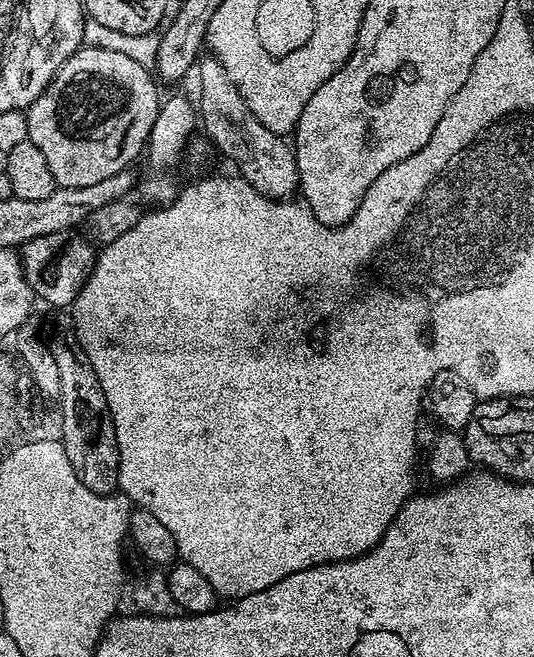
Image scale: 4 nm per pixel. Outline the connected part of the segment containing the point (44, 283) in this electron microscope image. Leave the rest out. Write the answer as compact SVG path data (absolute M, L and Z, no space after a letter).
M69 230L30 238L19 249L18 255L24 280L32 287L33 297L37 301L45 300L56 308L68 310L90 278L98 252L93 241L83 231Z

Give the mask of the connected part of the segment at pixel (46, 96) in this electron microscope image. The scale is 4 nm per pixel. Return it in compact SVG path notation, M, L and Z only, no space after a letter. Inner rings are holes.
M81 46L57 70L44 93L26 109L26 115L28 139L34 142L34 146L38 146L38 150L42 150L50 166L50 174L54 174L59 187L95 186L113 174L131 169L131 164L139 156L141 159L162 103L162 95L155 83L157 81L153 73L138 66L138 62L131 58L126 58L126 54L87 46Z

